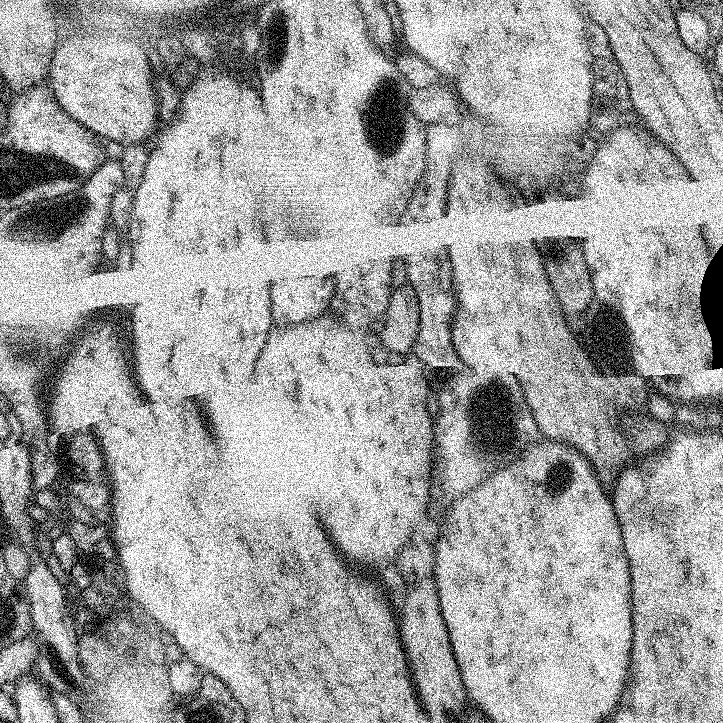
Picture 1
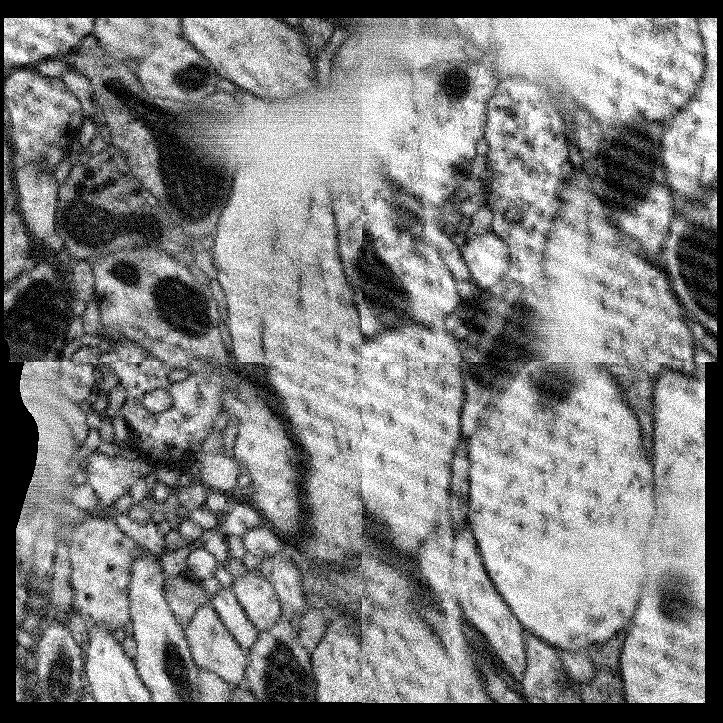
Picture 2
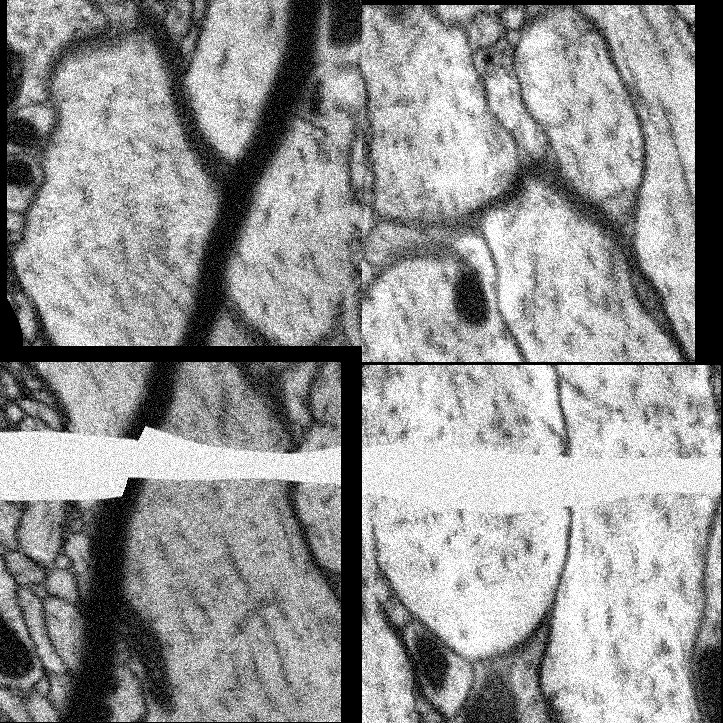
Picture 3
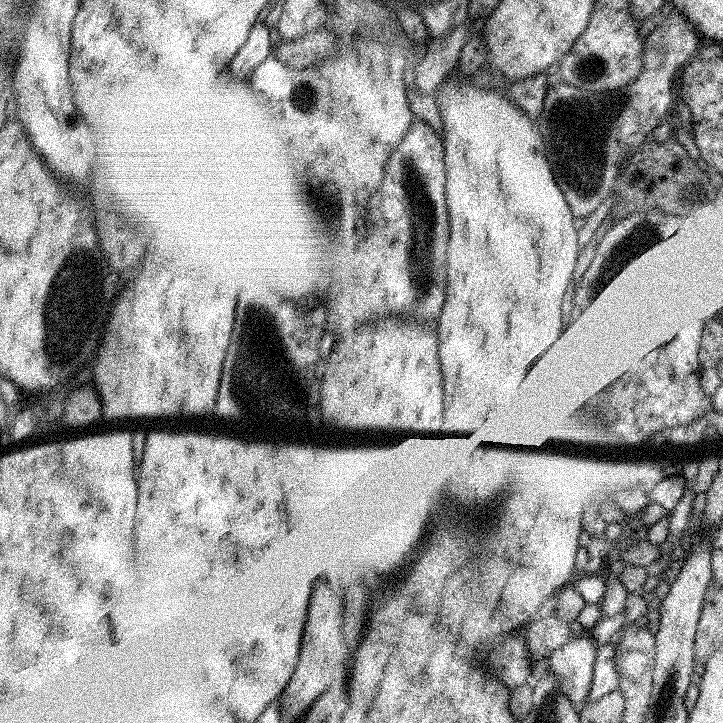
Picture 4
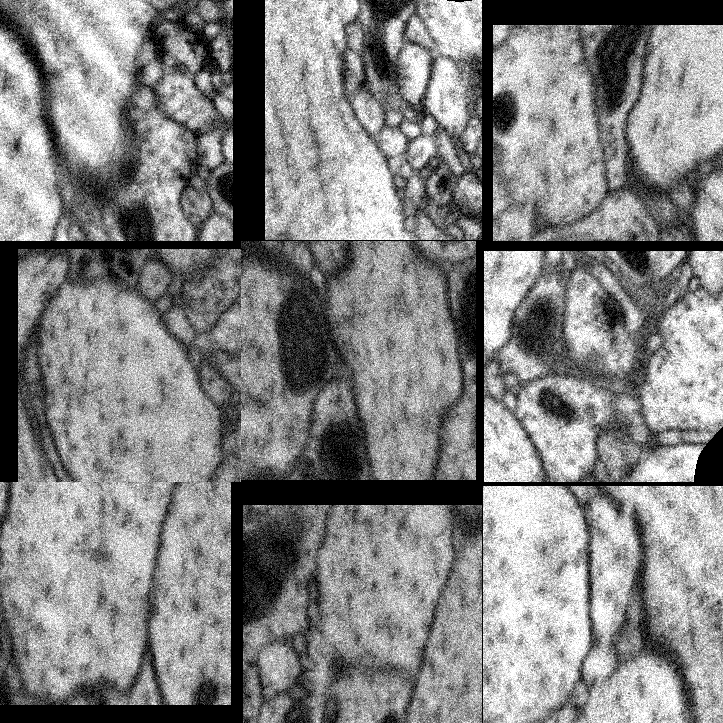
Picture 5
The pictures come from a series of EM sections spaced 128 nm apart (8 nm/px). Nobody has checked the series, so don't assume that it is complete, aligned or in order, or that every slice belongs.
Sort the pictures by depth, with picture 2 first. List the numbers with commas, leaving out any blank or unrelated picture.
2, 4, 5, 1, 3

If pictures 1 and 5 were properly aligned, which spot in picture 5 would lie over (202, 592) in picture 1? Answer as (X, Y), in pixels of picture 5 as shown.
(361, 219)

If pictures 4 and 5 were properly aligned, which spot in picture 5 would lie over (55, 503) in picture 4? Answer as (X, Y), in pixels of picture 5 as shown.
(71, 557)

